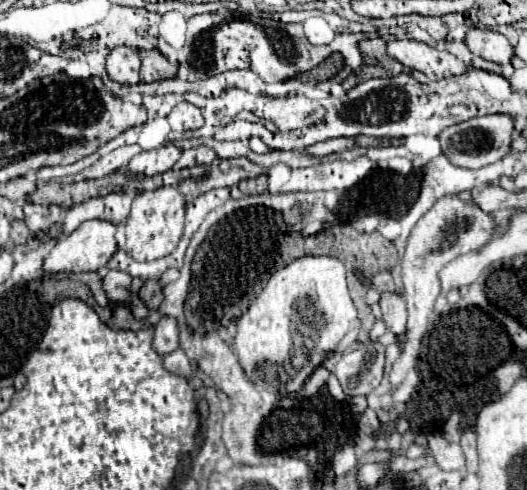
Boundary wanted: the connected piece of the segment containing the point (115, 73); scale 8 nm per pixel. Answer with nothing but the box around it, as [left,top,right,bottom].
[107,47,141,85]

